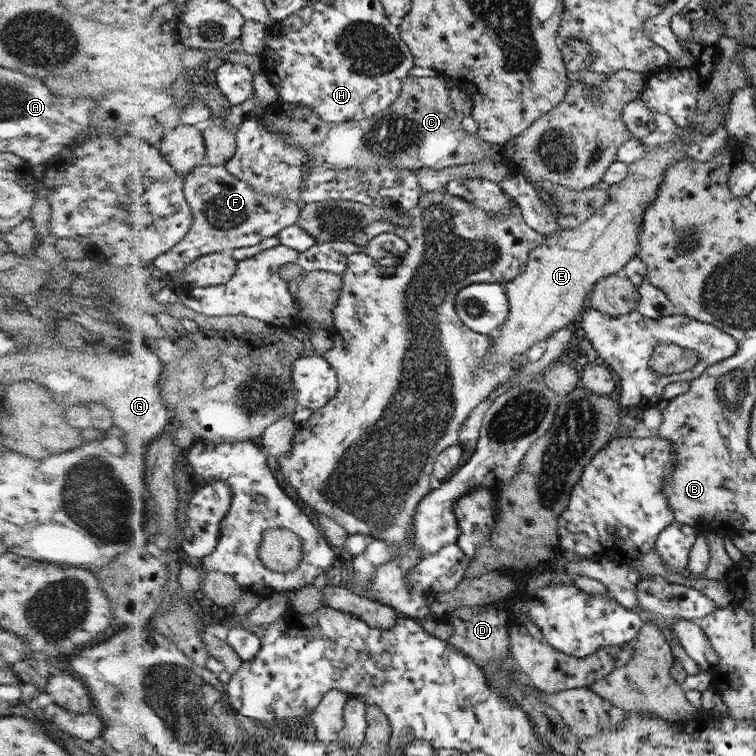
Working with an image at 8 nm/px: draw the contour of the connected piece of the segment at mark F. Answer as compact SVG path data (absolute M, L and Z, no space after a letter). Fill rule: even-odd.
M204 164L199 166L198 169L186 175L185 190L187 191L187 199L191 202L195 214L195 224L189 235L176 246L175 250L163 254L153 262L155 268L172 274L177 271L181 272L189 264L208 254L228 252L229 249L258 246L269 238L279 236L285 228L299 222L303 211L303 205L300 205L300 202L287 200L283 196L273 196L273 194L267 194L267 192L258 192L249 182L234 176L227 165Z

